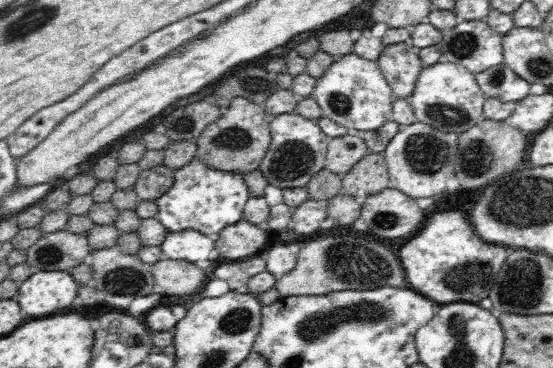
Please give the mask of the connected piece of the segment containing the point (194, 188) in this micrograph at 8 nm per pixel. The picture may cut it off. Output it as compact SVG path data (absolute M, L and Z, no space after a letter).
M194 156L190 163L186 163L184 167L176 170L174 178L175 181L169 186L168 191L155 199L158 206L158 213L155 217L169 232L194 230L207 236L216 237L224 227L242 220L244 206L248 198L252 196L242 174L210 168L197 156Z

